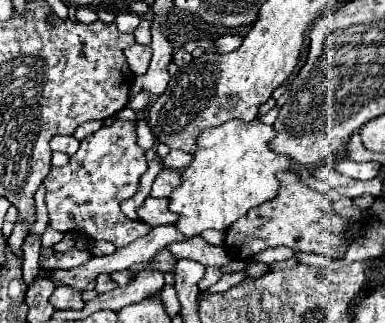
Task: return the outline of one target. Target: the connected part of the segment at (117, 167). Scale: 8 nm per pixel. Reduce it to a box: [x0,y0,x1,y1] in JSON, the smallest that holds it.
[46,120,154,248]

